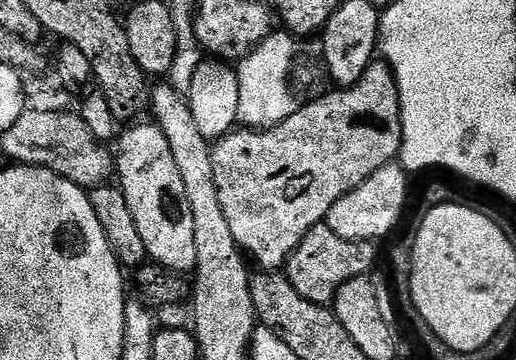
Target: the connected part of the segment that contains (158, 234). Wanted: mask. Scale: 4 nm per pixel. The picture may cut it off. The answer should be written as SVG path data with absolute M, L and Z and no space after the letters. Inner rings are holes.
M153 121L141 122L127 125L116 139L116 182L124 200L128 200L128 212L136 220L136 232L144 240L147 259L185 275L196 264L196 224L192 224L188 192L184 192L180 168L172 160L172 148L168 148L162 129Z

